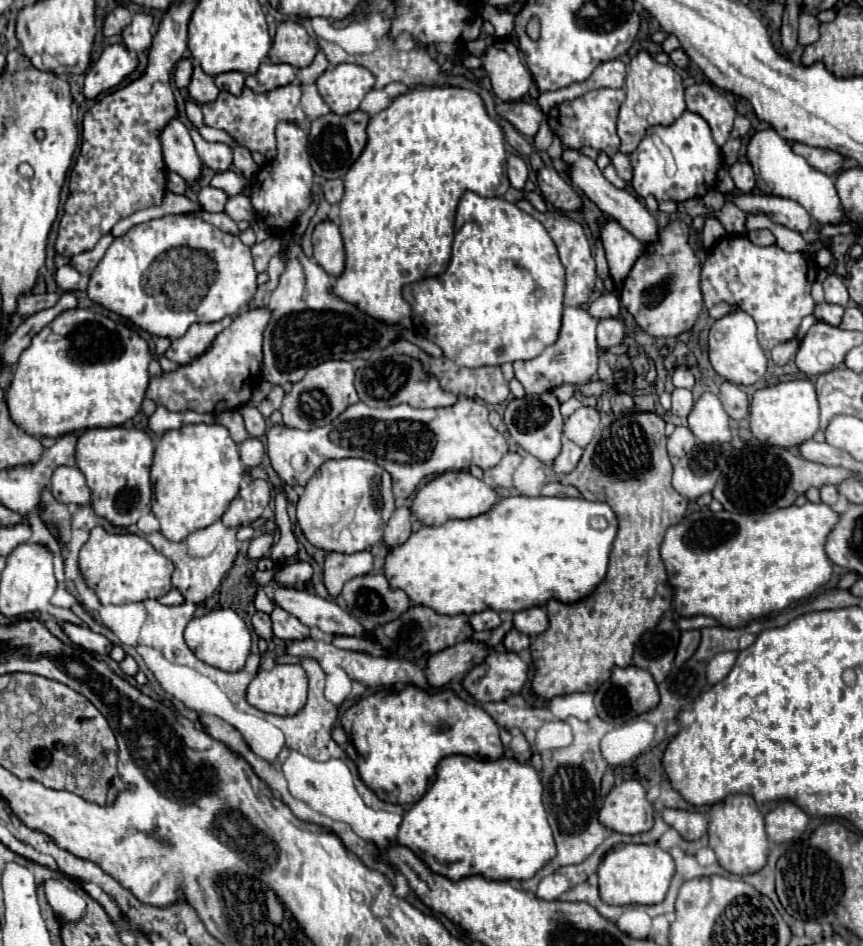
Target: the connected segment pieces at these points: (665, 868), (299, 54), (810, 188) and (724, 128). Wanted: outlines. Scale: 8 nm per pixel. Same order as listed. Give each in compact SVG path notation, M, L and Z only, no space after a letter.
M619 844L599 864L599 894L605 904L659 904L669 888L675 872L675 862L669 852L657 844Z
M281 22L273 36L273 46L269 52L269 60L273 64L291 64L295 68L305 68L313 62L317 54L317 42L307 34L307 30L293 22Z
M773 128L759 130L751 136L747 144L747 160L755 168L757 188L765 194L783 196L799 202L813 220L819 220L823 224L839 224L841 222L841 208L839 208L839 196L833 186L833 178L827 174L821 174L813 170L803 156L797 156L787 140L783 140Z
M701 82L685 88L685 102L687 110L703 116L711 130L717 146L723 146L731 134L735 108L725 100L723 94L719 94L711 84Z

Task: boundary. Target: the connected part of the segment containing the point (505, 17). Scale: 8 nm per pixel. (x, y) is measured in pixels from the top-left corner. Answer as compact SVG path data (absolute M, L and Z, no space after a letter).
M485 6L483 18L489 20L495 26L495 36L497 38L509 38L511 36L511 32L513 32L513 14L501 12L493 6Z

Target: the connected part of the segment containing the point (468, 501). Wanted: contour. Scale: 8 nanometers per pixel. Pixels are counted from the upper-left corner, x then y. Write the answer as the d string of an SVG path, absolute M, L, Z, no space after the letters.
M445 472L431 482L427 482L421 490L417 490L413 502L411 502L411 514L425 526L439 526L447 520L455 518L473 518L483 512L487 512L495 502L497 494L493 488L489 488L483 480L477 480L469 472Z

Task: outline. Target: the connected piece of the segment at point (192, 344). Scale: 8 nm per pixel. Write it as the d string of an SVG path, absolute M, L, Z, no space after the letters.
M225 316L215 324L191 324L185 336L171 340L171 346L165 352L165 356L177 364L189 364L197 356L201 356L211 346L213 338L231 322L233 322L233 316Z

